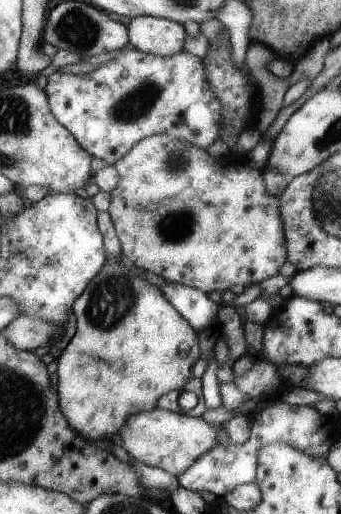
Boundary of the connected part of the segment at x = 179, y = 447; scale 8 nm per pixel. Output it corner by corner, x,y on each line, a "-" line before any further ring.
155,408
129,417
119,432
119,437
119,444
130,454
132,460
178,477
187,472
211,447
217,446
218,430
201,417

